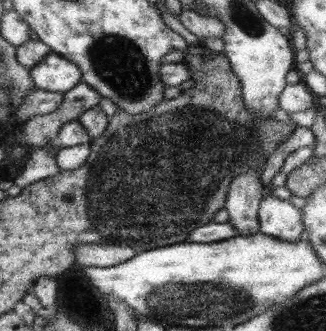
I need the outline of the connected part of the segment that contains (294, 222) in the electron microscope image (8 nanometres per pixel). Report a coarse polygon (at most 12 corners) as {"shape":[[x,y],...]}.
{"shape":[[264,196],[260,233],[276,240],[303,239],[302,214],[289,200]]}

